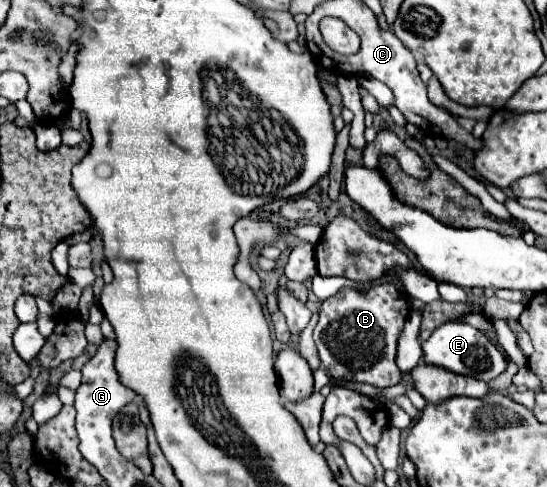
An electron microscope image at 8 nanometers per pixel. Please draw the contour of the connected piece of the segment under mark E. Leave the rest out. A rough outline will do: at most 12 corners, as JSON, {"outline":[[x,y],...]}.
{"outline":[[465,321],[437,327],[425,361],[487,383],[503,353]]}

